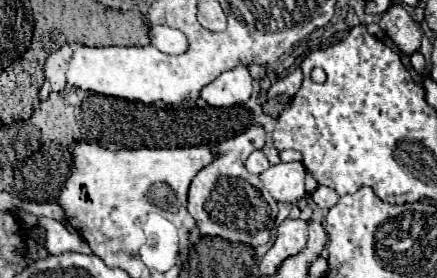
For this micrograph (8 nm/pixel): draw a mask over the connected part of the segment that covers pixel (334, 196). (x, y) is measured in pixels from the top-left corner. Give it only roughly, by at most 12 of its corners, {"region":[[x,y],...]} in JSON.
{"region":[[318,186],[312,198],[320,208],[332,208],[340,200],[338,192]]}

